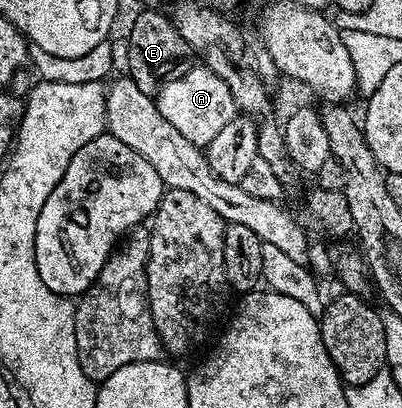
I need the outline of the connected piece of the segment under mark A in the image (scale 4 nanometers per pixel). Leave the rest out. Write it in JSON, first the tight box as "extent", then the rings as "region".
{"extent":[155,67,239,147],"region":[[[194,67],[187,71],[187,75],[167,83],[155,94],[155,100],[159,115],[163,115],[163,119],[167,119],[167,123],[171,123],[171,127],[175,127],[183,139],[202,147],[209,146],[211,139],[215,139],[215,135],[219,135],[219,131],[223,131],[231,119],[239,116],[231,87],[206,67]]]}

